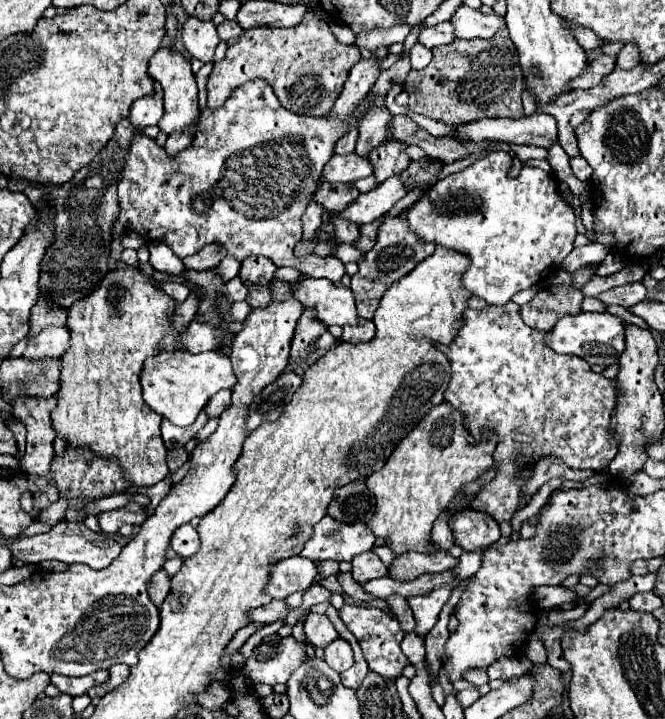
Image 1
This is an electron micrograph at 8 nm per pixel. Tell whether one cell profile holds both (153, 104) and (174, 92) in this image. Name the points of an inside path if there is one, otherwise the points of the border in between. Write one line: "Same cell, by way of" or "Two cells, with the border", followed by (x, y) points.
Two cells, with the border (154, 81), (157, 81), (163, 87), (164, 92), (163, 117), (161, 118), (161, 121), (156, 125), (156, 128)

